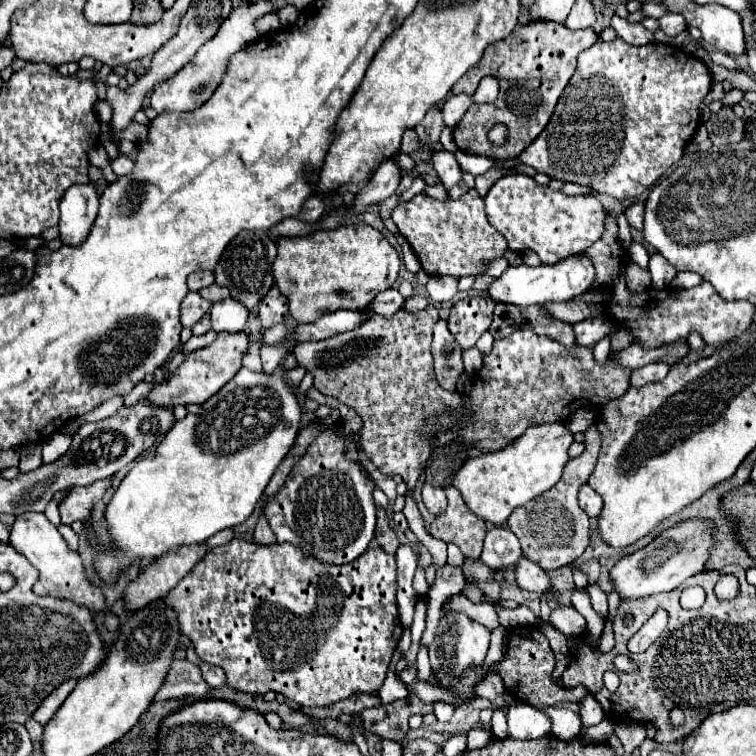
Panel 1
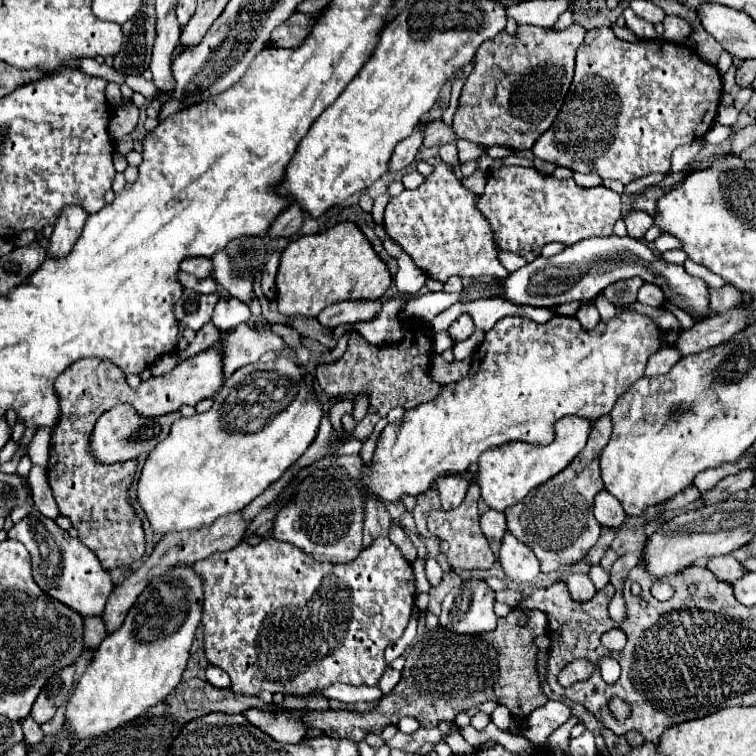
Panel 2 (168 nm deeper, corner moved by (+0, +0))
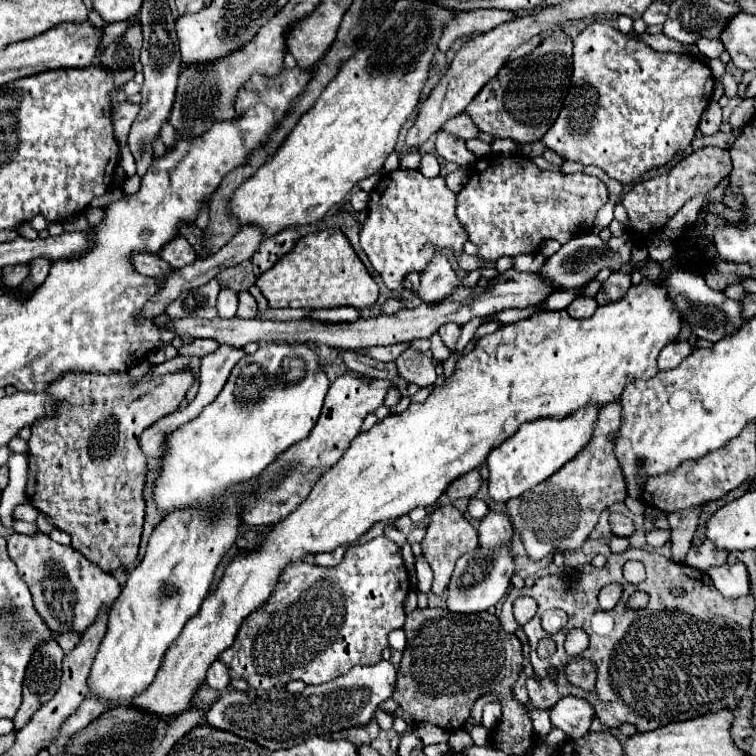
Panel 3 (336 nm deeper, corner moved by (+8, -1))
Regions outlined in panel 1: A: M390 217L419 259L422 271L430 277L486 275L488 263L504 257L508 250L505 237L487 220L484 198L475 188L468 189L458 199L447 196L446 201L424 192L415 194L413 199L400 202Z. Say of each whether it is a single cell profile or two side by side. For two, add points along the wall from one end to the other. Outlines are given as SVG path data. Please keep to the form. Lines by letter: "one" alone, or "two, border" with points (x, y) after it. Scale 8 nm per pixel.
A: one

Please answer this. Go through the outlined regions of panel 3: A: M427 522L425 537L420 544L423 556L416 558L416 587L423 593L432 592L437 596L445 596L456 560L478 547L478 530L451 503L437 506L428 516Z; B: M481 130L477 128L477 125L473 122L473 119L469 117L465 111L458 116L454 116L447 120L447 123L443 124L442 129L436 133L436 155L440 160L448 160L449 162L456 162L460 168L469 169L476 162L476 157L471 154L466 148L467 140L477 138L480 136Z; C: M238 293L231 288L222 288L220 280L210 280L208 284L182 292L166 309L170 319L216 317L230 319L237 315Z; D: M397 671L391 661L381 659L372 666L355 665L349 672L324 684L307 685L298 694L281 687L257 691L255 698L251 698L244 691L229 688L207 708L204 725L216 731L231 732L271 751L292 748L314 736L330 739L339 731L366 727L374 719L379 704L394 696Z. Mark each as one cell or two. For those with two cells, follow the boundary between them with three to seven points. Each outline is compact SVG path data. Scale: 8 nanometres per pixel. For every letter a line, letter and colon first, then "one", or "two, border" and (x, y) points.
A: two, border (423, 555), (433, 575), (430, 591)
B: two, border (441, 130), (448, 131), (460, 139), (466, 140)
C: two, border (222, 288), (218, 292), (216, 300), (218, 316)
D: one

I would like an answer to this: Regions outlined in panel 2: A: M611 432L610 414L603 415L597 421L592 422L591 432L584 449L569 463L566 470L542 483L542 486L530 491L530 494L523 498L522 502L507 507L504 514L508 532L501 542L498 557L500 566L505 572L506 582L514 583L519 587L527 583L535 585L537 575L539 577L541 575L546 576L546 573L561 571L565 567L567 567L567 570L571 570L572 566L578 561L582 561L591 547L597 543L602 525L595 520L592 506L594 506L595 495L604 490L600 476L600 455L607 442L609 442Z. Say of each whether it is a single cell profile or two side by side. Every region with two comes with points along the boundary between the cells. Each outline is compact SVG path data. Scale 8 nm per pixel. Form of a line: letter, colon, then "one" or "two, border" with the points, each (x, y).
A: two, border (508, 532), (510, 531), (530, 549), (538, 560), (539, 569), (542, 574)

